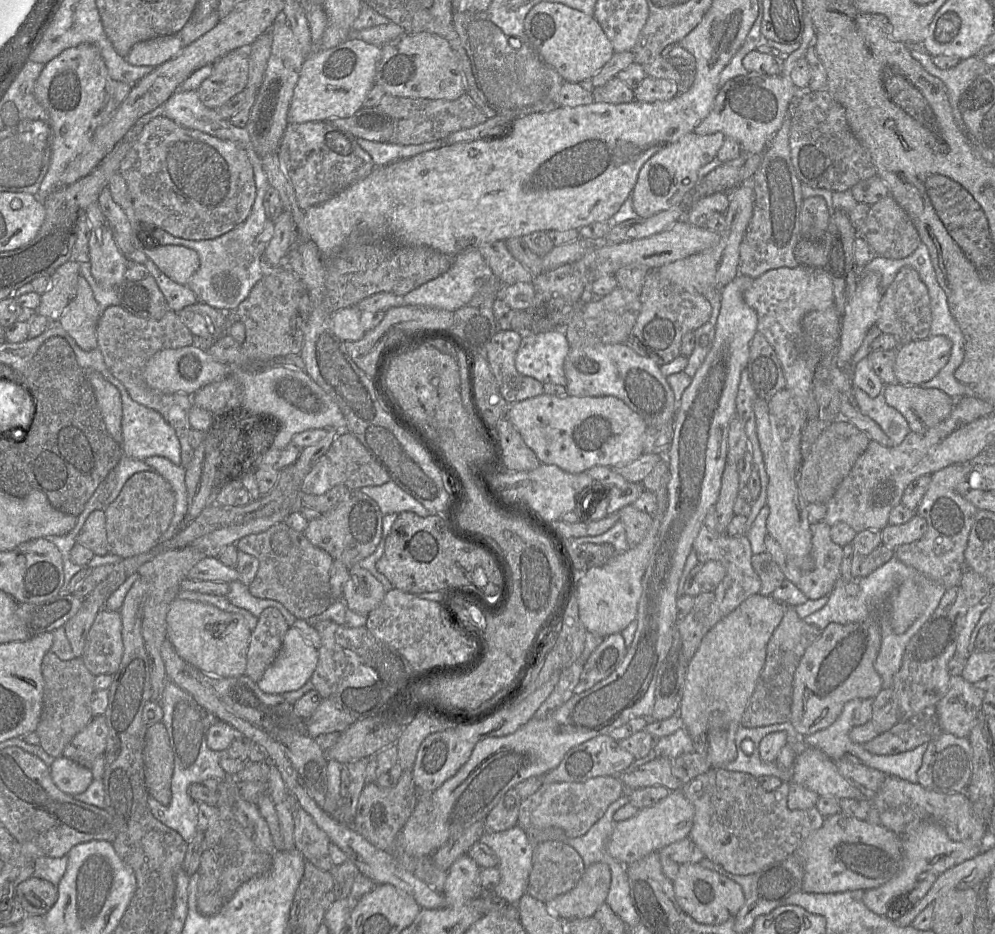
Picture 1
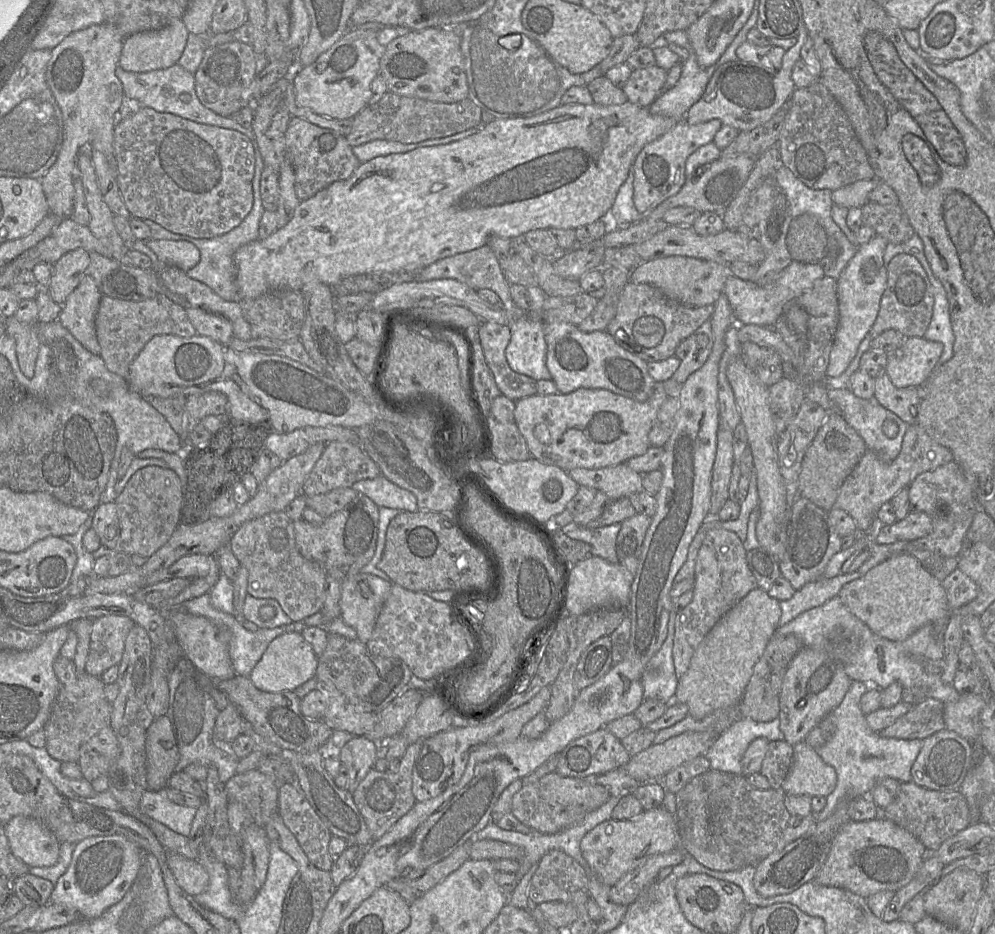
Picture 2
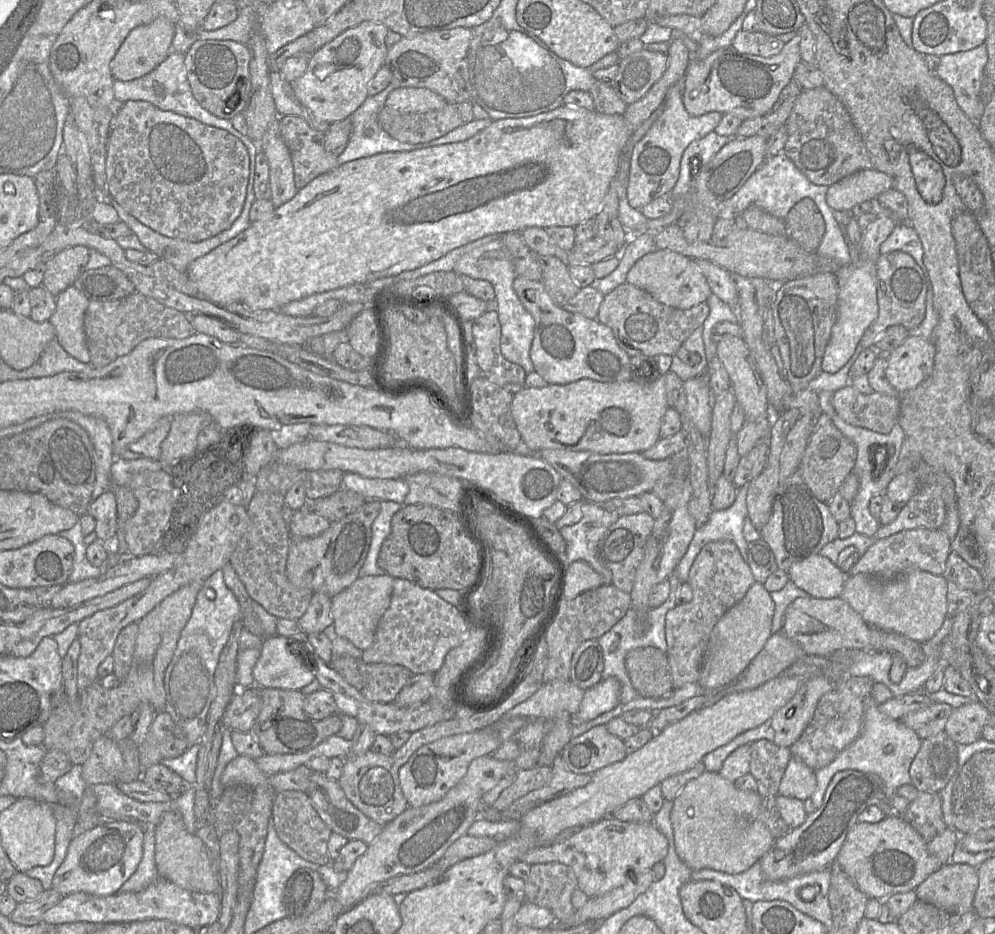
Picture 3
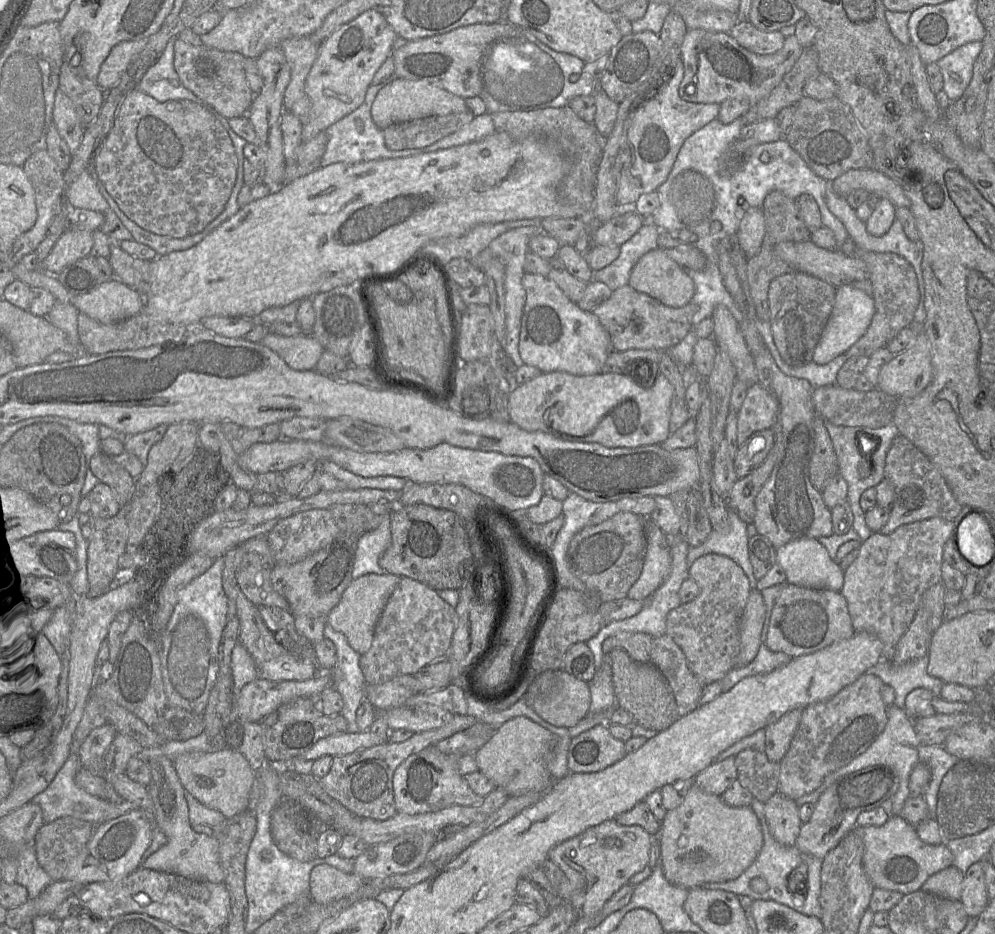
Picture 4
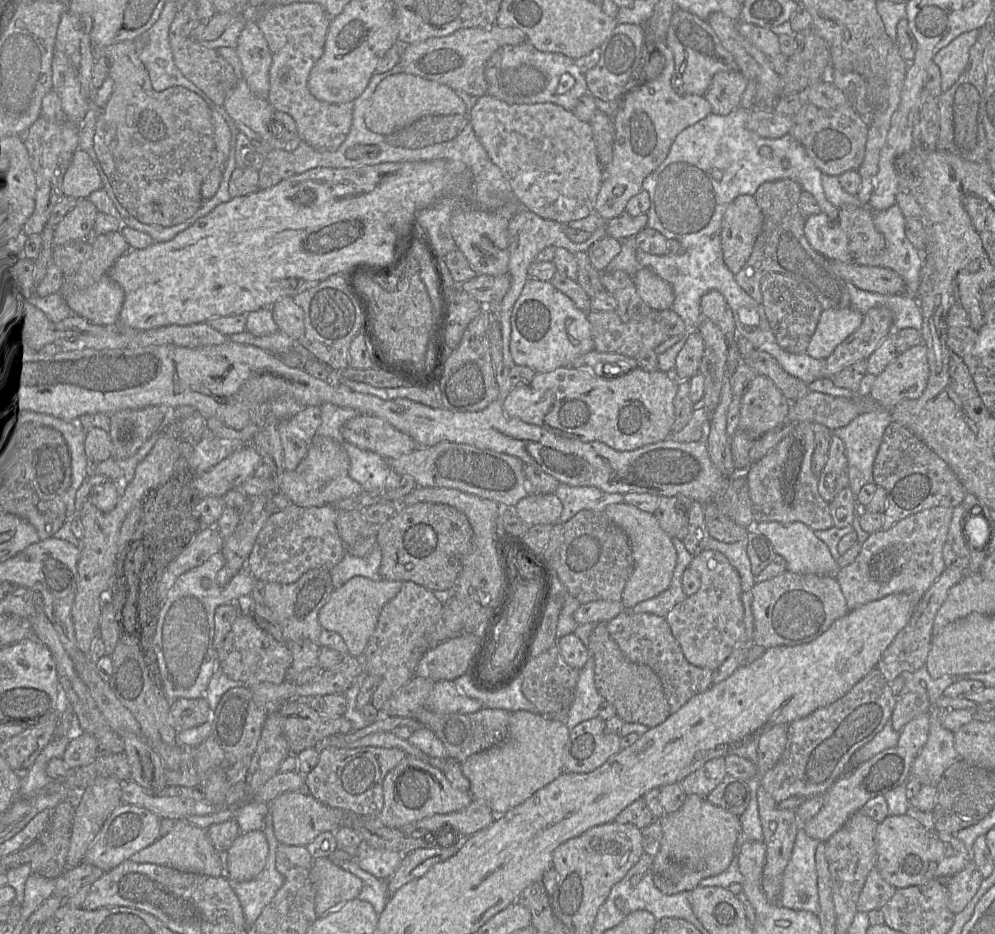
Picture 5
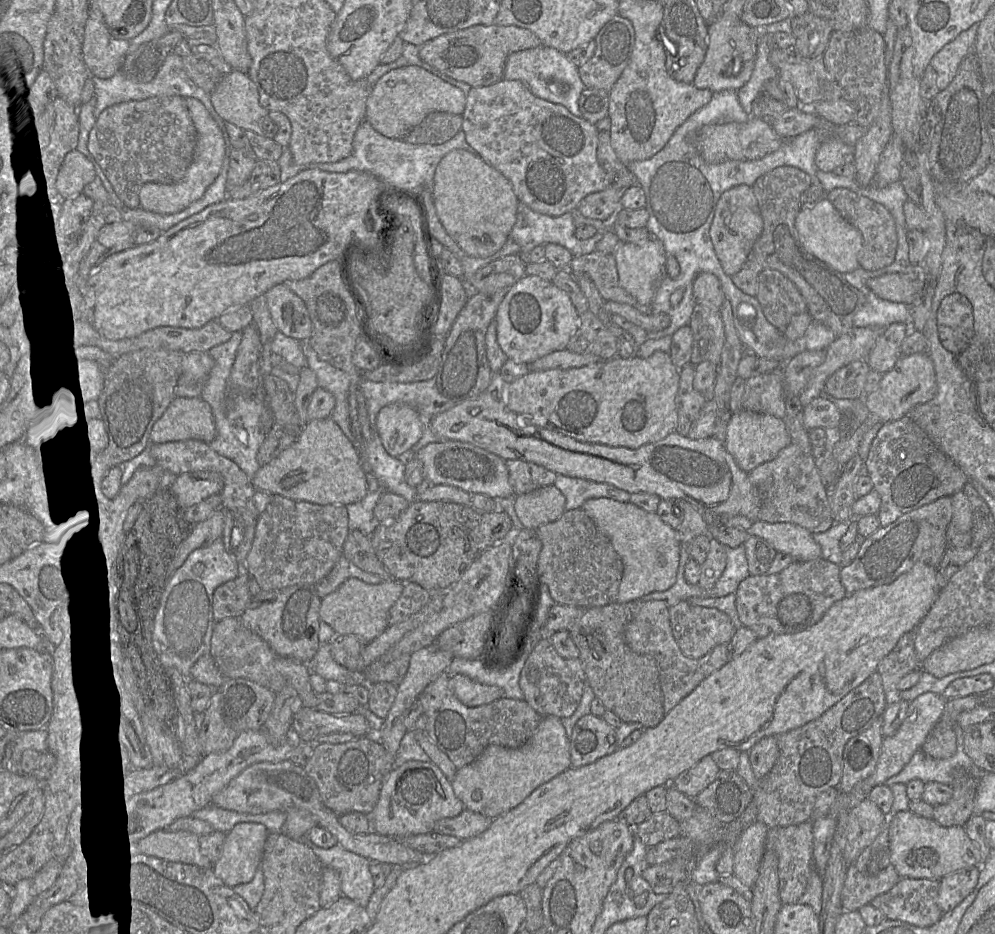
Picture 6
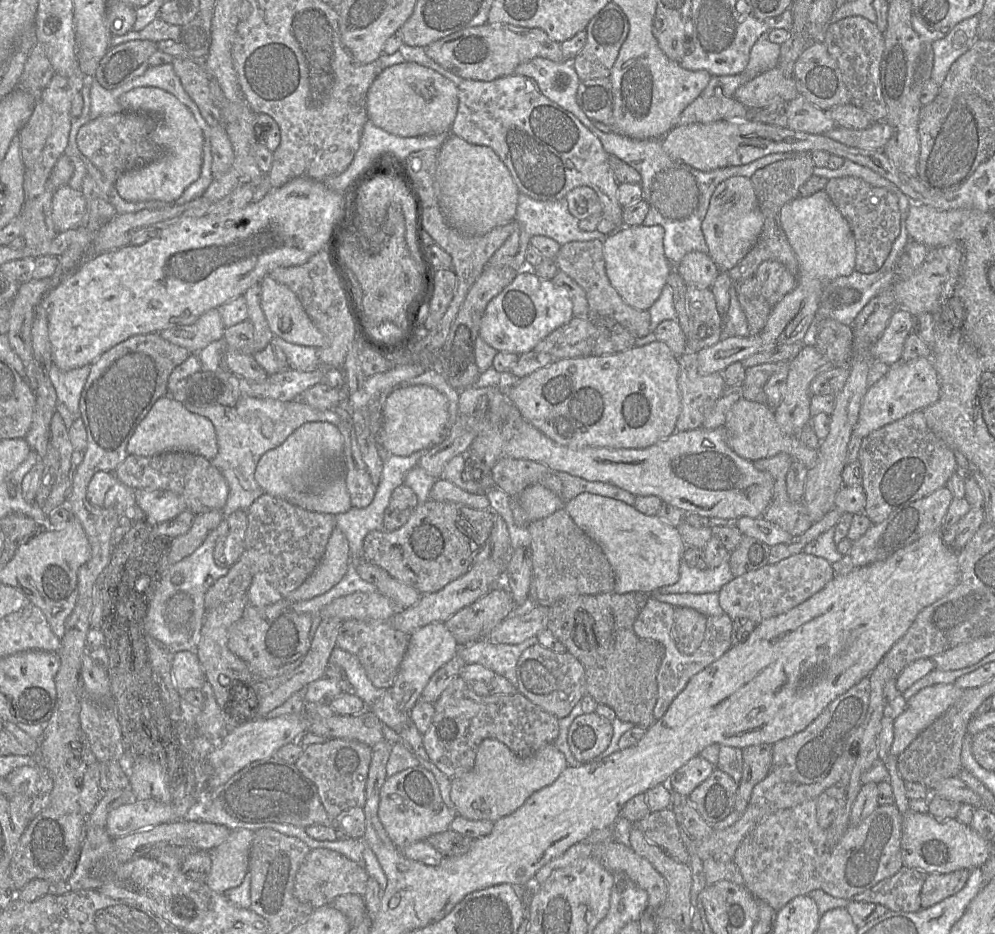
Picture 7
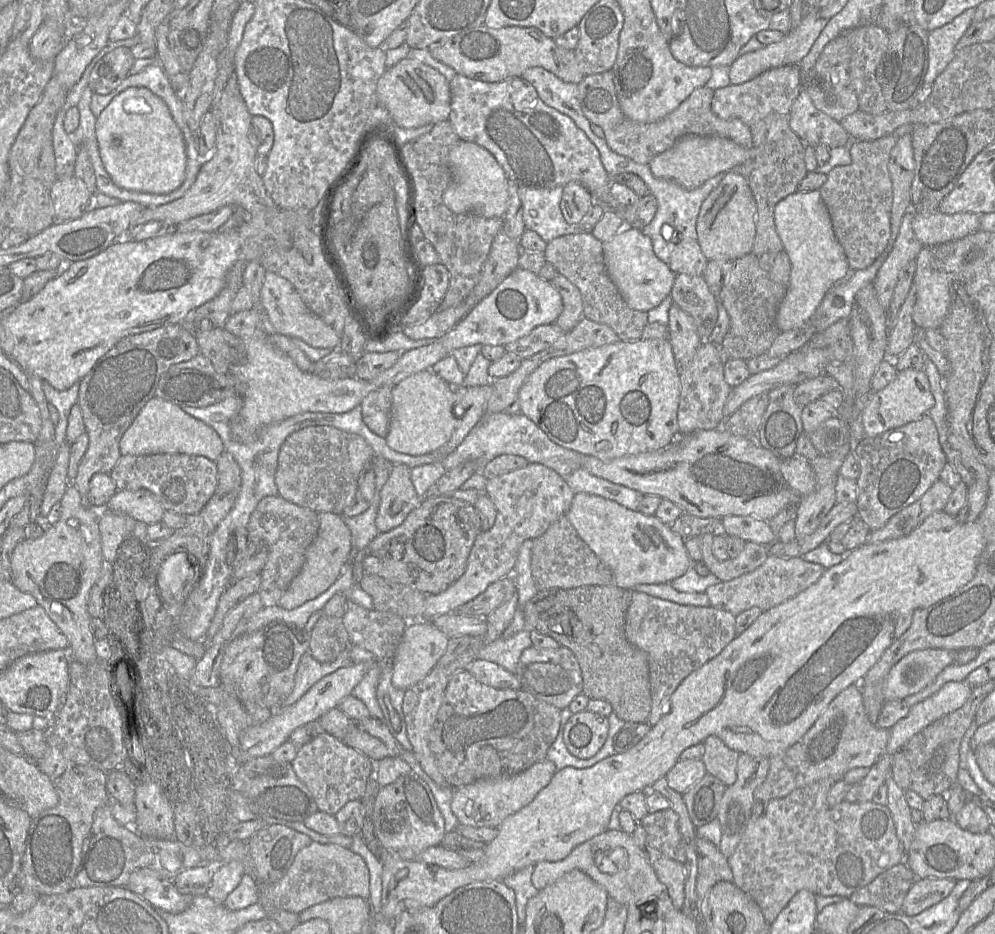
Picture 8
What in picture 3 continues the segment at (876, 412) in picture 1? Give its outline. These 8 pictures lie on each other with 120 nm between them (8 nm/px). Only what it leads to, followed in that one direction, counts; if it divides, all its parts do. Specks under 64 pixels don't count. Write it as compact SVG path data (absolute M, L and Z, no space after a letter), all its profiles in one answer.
M821 391L818 393L818 396L820 411L830 416L835 426L856 446L857 457L852 473L859 479L859 489L856 497L850 504L850 512L855 522L855 531L859 534L873 537L882 525L879 520L871 514L869 502L875 495L884 494L887 485L895 476L895 468L902 443L905 439L905 433L898 422L887 434L881 434L866 428L850 425L836 413L832 405L833 392Z

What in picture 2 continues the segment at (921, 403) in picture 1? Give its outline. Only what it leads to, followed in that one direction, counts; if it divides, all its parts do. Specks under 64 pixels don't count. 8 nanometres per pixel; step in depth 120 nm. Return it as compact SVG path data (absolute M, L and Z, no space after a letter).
M886 373L874 378L874 381L874 398L907 424L914 424L917 406L921 400L920 387L898 388Z

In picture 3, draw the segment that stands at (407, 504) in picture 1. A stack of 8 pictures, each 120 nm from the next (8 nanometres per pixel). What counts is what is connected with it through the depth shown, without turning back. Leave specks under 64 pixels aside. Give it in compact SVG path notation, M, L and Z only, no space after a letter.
M352 472L344 473L339 490L354 491L363 495L367 500L394 501L402 505L409 493L409 487L404 478L365 478Z

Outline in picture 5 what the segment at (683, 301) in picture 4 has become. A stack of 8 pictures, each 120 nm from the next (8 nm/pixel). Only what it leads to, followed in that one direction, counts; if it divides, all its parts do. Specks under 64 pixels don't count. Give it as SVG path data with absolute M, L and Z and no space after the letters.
M640 267L632 277L640 297L655 311L671 308L674 292L671 285L647 267Z

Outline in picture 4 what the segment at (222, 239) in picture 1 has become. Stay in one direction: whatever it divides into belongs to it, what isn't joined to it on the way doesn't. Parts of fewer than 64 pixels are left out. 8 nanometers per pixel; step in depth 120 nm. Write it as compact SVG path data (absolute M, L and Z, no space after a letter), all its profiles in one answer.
M97 181L97 188L103 196L110 209L116 214L123 226L133 235L133 239L142 245L148 246L155 251L157 256L164 256L172 252L188 250L201 242L209 233L211 233L219 224L219 218L215 218L209 223L203 231L188 236L186 238L176 239L169 236L160 236L148 232L133 221L128 219L126 215L119 209L113 198L105 191L102 184Z

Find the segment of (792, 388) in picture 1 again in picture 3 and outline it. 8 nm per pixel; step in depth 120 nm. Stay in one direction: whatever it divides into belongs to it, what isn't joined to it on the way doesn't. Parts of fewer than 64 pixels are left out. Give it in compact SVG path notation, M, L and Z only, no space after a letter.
M694 260L705 276L712 293L722 299L731 308L738 306L738 291L734 275L725 268L708 260Z

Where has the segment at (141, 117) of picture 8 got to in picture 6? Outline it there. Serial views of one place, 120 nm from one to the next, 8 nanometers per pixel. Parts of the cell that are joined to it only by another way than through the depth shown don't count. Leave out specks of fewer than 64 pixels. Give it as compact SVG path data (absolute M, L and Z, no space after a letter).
M186 97L187 108L197 131L197 142L192 162L185 176L175 183L147 183L139 190L139 209L156 214L174 214L198 200L219 175L225 141L221 129L207 108L197 99Z

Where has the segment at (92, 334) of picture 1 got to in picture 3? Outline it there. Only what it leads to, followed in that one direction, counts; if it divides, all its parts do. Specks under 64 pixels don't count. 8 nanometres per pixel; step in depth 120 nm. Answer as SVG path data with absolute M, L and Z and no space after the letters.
M73 286L62 291L55 300L56 309L48 322L56 332L56 339L69 355L80 362L90 363L84 329L90 300Z

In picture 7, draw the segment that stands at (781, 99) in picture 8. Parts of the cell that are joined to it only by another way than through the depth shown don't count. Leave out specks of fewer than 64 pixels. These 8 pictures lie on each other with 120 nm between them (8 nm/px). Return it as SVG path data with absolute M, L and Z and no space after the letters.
M775 67L741 84L733 98L754 112L765 108L774 98L790 102L798 95L794 77Z

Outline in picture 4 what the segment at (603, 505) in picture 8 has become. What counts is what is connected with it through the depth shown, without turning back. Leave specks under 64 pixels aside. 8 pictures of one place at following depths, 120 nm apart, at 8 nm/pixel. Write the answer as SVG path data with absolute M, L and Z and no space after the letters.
M645 519L646 553L641 574L631 586L627 597L644 600L651 596L670 573L671 552L667 535L651 519Z

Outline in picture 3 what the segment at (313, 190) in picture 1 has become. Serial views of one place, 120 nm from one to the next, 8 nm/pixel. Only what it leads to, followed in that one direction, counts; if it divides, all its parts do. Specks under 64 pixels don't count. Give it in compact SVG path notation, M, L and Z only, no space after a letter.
M280 116L280 120L281 137L290 153L297 190L341 165L338 156L325 149L325 132L313 129L300 116Z

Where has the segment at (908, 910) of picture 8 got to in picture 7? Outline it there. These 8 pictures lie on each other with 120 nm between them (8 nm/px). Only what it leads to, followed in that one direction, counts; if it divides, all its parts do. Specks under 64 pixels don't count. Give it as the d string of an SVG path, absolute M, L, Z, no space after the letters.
M960 869L948 874L928 874L921 888L921 907L929 908L959 892L966 884L969 869Z

